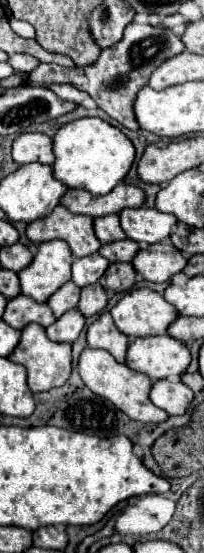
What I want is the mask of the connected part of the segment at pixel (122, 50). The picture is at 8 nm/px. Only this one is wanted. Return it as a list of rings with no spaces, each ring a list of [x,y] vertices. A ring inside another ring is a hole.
[[[131,22],[117,44],[101,50],[95,64],[89,64],[87,68],[65,68],[59,64],[41,62],[35,70],[31,70],[29,84],[31,86],[49,86],[49,84],[65,84],[65,82],[73,84],[75,88],[85,90],[97,102],[97,106],[103,108],[119,124],[123,124],[129,130],[137,130],[139,126],[133,116],[133,100],[137,90],[147,84],[151,72],[161,62],[165,62],[171,56],[177,56],[183,50],[185,50],[183,42],[171,30],[161,26]]]

